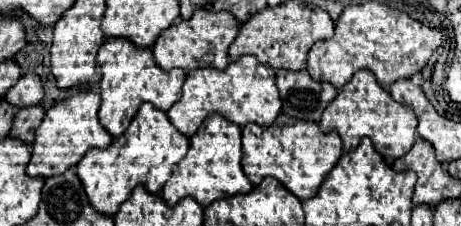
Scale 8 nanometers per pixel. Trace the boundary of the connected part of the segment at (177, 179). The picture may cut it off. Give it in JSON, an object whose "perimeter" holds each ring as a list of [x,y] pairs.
{"perimeter":[[[211,114],[201,124],[201,130],[191,136],[191,146],[185,158],[175,166],[171,178],[167,180],[161,196],[169,206],[175,206],[177,200],[193,196],[201,206],[209,202],[231,198],[233,194],[245,194],[253,188],[241,166],[241,128],[229,122],[223,114]]]}

